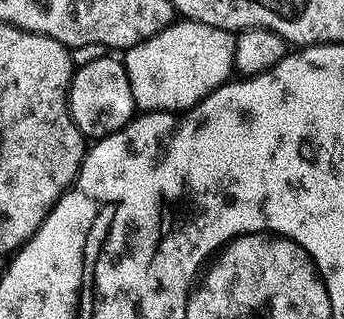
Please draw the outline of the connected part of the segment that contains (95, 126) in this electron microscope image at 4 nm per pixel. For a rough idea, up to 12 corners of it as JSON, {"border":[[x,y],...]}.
{"border":[[123,61],[73,73],[68,111],[88,140],[128,125],[136,101]]}

